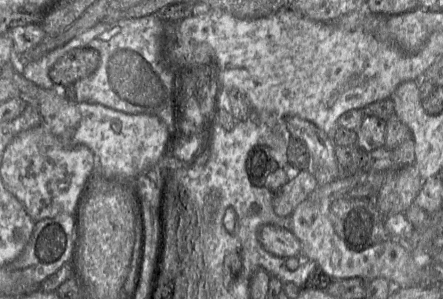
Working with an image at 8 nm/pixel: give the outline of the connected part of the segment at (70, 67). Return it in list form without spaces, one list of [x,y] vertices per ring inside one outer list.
[[[76,48],[63,55],[51,68],[49,76],[55,85],[71,86],[90,76],[99,66],[99,54],[93,49]]]

